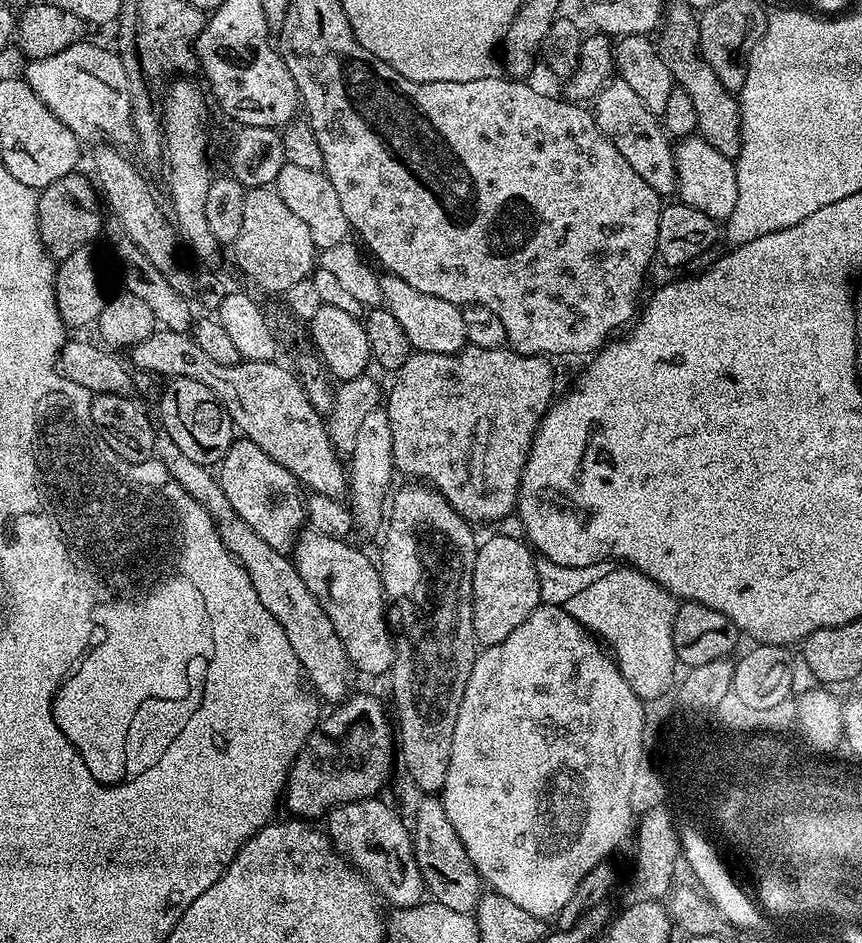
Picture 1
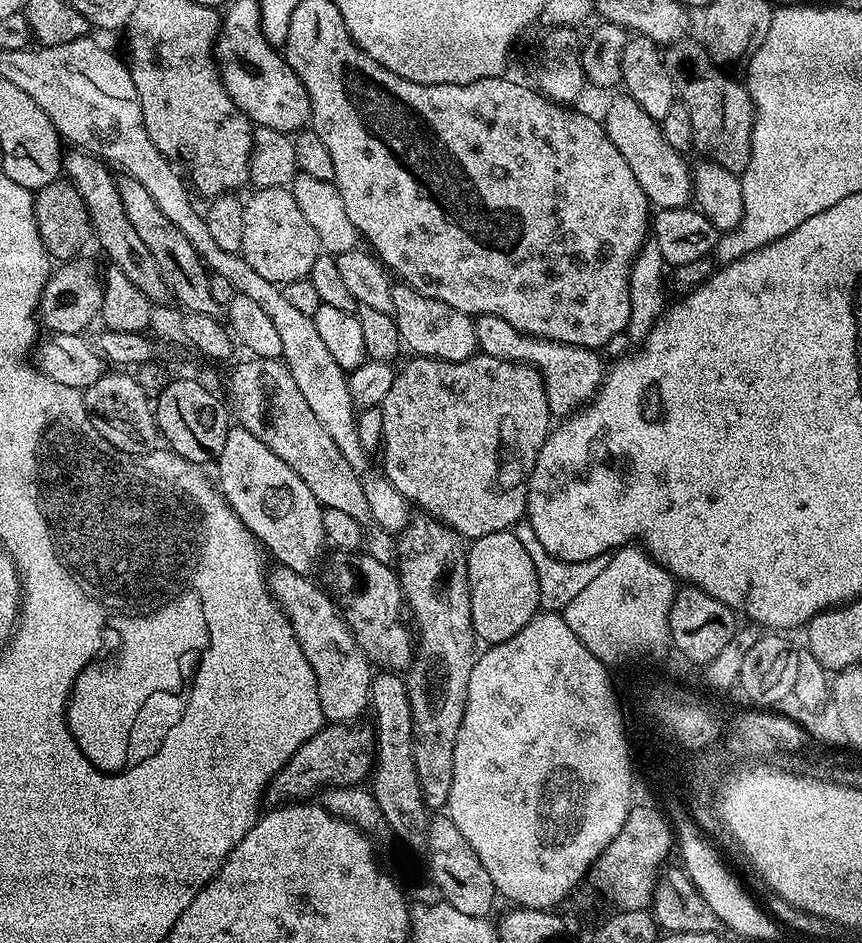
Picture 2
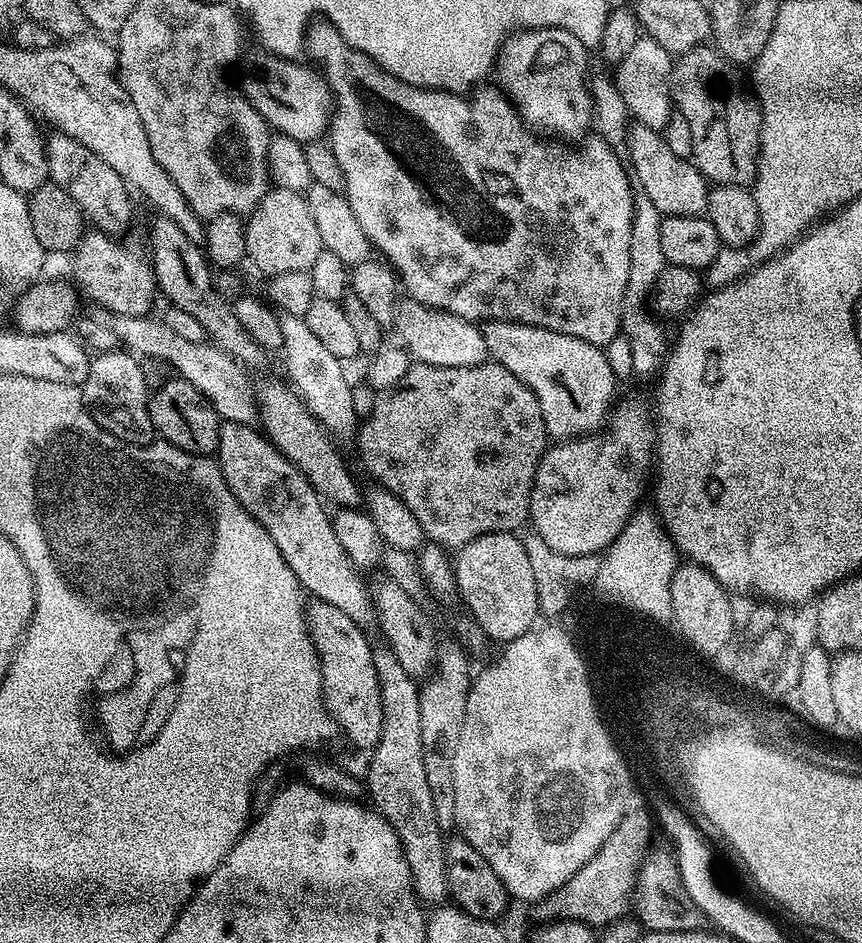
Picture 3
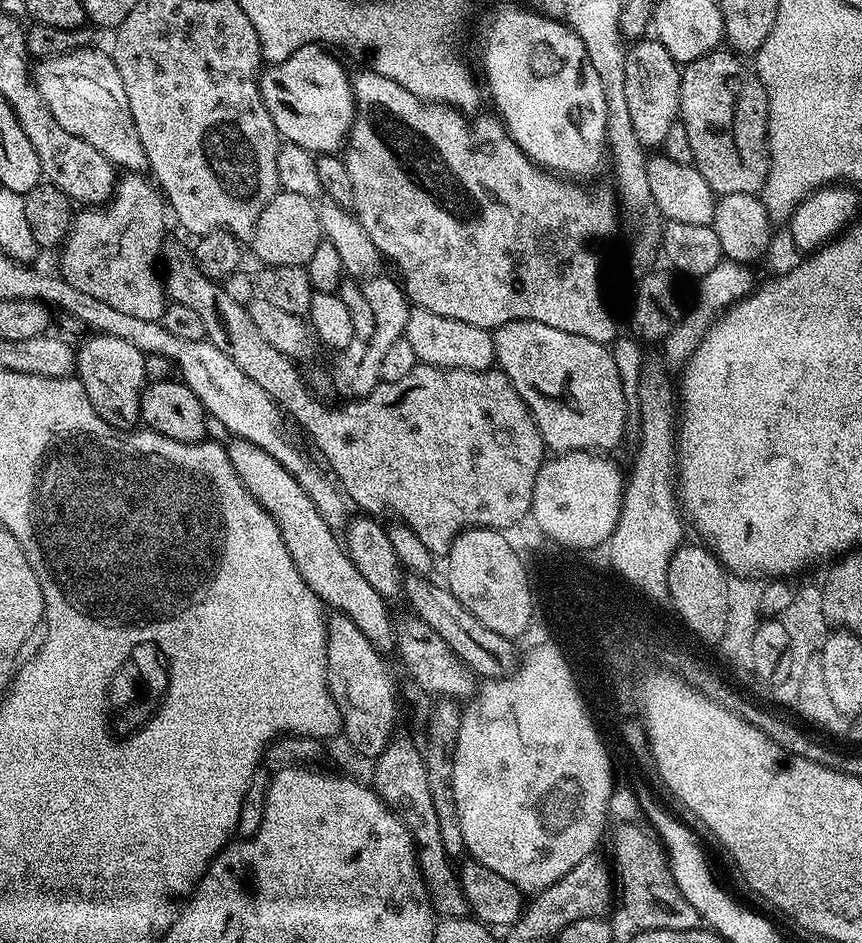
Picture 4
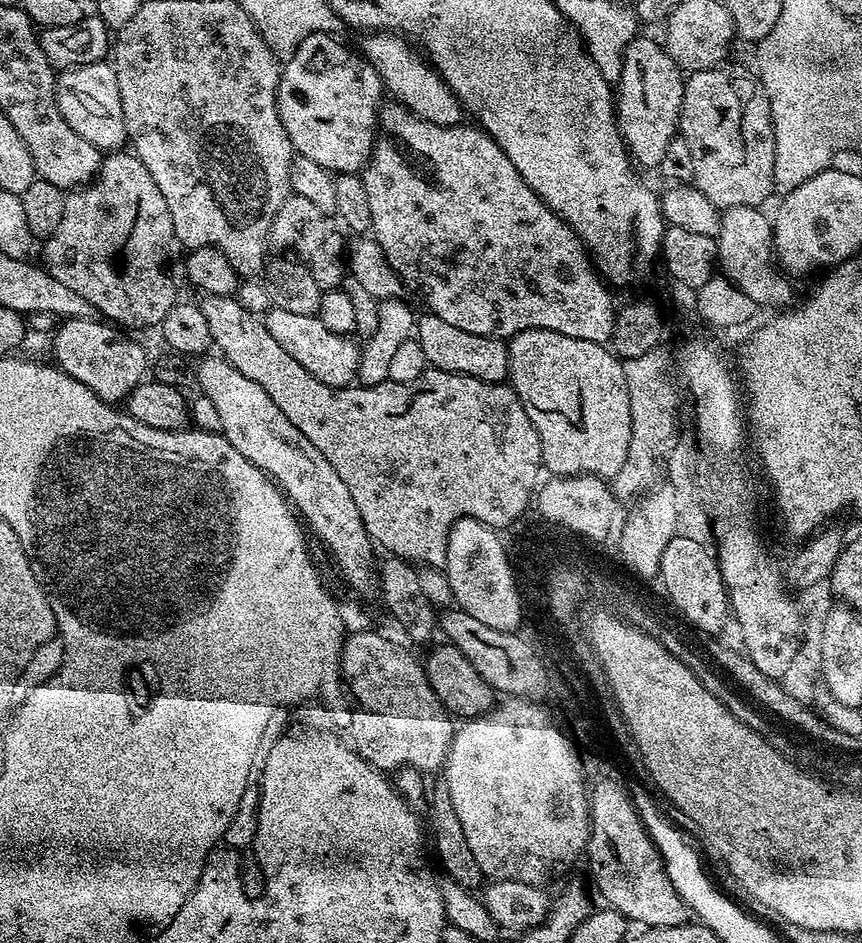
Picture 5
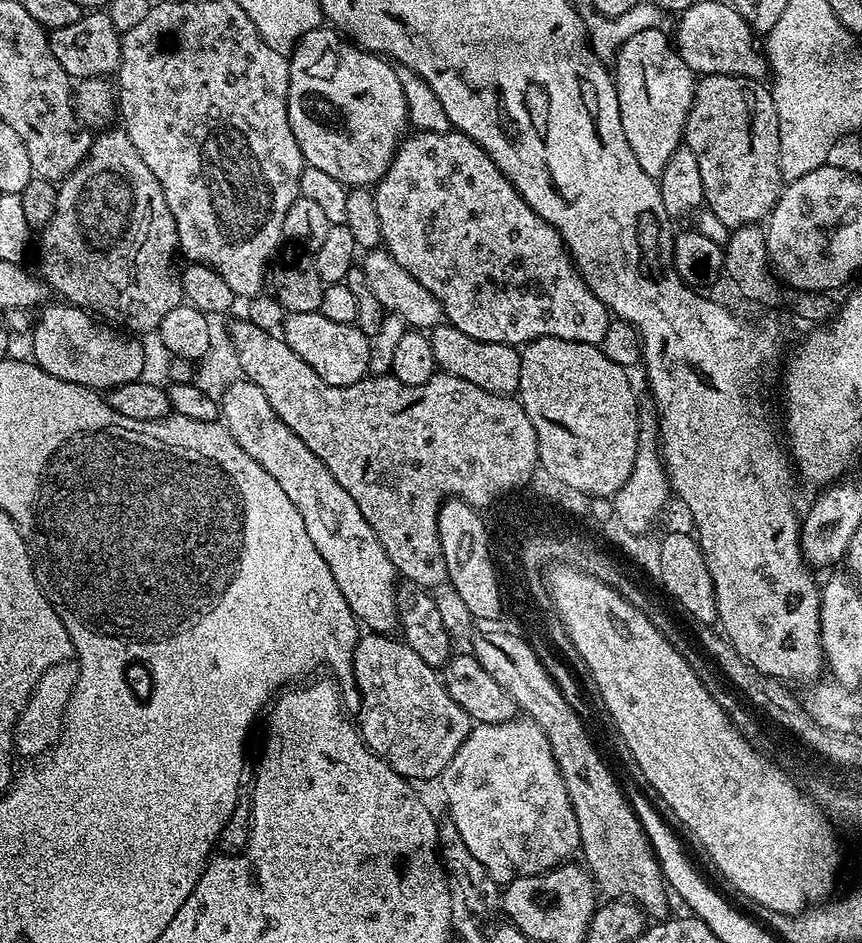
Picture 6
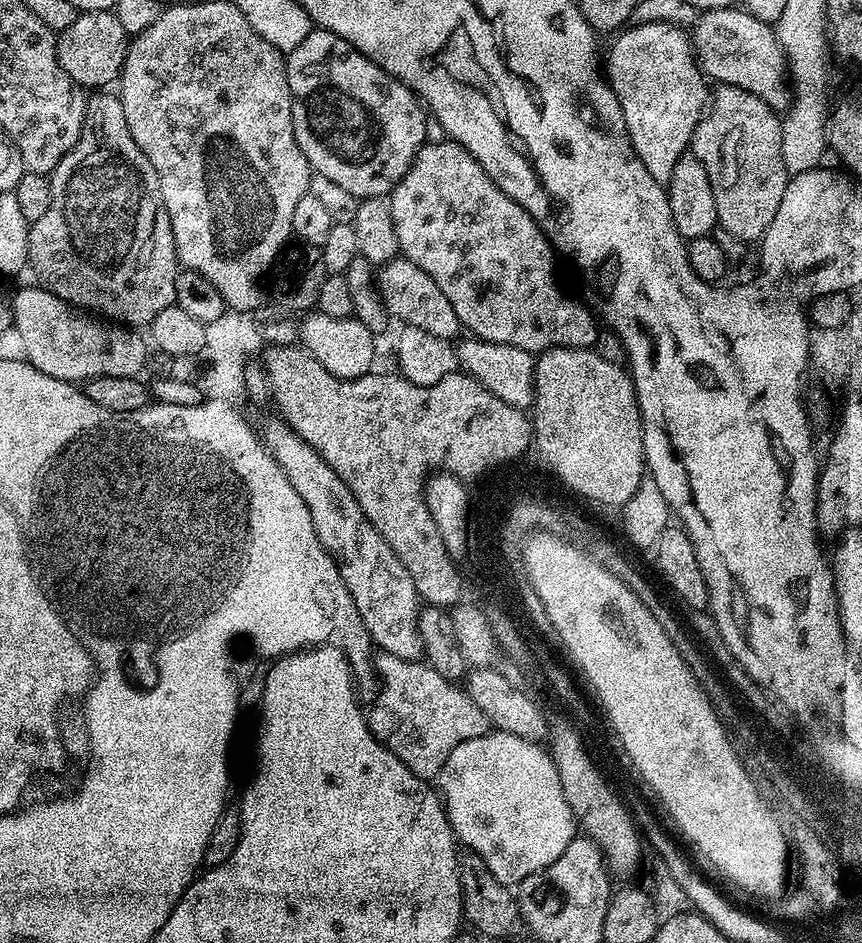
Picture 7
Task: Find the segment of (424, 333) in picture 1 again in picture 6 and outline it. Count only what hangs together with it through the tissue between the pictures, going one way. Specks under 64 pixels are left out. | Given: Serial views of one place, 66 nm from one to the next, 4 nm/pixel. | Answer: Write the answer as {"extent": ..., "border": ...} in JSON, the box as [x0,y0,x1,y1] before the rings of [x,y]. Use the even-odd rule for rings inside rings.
{"extent":[430,322,520,396],"border":[[[441,322],[431,329],[430,339],[436,367],[441,373],[466,378],[466,382],[474,382],[474,386],[482,386],[482,390],[490,394],[512,396],[519,393],[520,354],[513,345],[470,338],[470,334],[462,334],[462,330],[447,322]]]}

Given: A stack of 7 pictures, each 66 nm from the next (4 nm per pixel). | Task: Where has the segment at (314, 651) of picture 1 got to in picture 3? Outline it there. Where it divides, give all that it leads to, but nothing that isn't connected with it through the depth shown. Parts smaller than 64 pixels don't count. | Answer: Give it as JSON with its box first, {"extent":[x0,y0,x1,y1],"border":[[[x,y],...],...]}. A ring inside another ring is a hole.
{"extent":[306,598,382,750],"border":[[[315,598],[306,604],[308,633],[316,647],[322,674],[322,694],[326,710],[334,718],[337,729],[356,748],[371,750],[382,734],[382,698],[378,686],[378,674],[365,629],[342,614],[338,606]]]}

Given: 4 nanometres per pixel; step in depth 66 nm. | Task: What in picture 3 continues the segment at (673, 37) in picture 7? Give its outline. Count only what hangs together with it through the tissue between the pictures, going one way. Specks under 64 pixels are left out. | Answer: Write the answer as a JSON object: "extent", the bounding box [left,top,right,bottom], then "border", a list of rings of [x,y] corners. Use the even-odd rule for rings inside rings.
{"extent":[614,38,673,130],"border":[[[639,38],[630,52],[618,60],[620,69],[614,72],[616,89],[628,107],[629,117],[637,124],[645,124],[657,130],[663,130],[672,116],[672,65],[673,53],[668,52],[658,42]]]}

